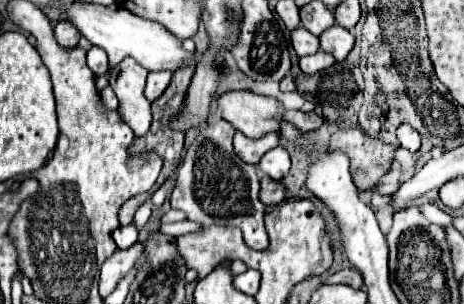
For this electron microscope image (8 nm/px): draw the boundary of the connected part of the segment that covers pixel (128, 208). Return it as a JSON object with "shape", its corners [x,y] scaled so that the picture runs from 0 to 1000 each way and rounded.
{"shape":[[[310,632],[310,638],[297,638],[297,645],[284,645],[280,658],[272,658],[267,671],[263,671],[263,684],[259,684],[259,704],[254,704],[254,717],[259,717],[259,737],[263,743],[272,743],[272,737],[284,737],[284,717],[289,717],[289,697],[323,651],[323,638],[328,632]]]}

